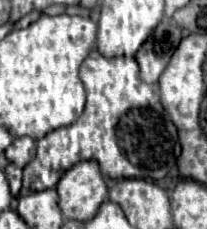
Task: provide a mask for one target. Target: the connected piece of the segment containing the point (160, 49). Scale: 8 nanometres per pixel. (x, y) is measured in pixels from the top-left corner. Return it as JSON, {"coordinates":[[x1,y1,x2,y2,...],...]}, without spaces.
{"coordinates":[[164,20,156,26,154,34,142,44,138,54,126,56,126,58,134,58,140,66,140,78,148,84,154,84,154,82,158,82,160,74,164,72,170,56,178,48,180,40,182,40,180,28,174,22]]}

